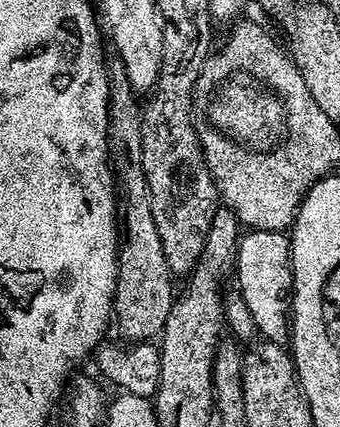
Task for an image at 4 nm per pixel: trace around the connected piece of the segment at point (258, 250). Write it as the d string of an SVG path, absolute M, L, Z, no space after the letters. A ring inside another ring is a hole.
M255 228L242 233L237 244L238 291L243 293L264 340L286 341L289 336L289 316L285 311L285 297L292 291L291 241L288 233L273 228Z

